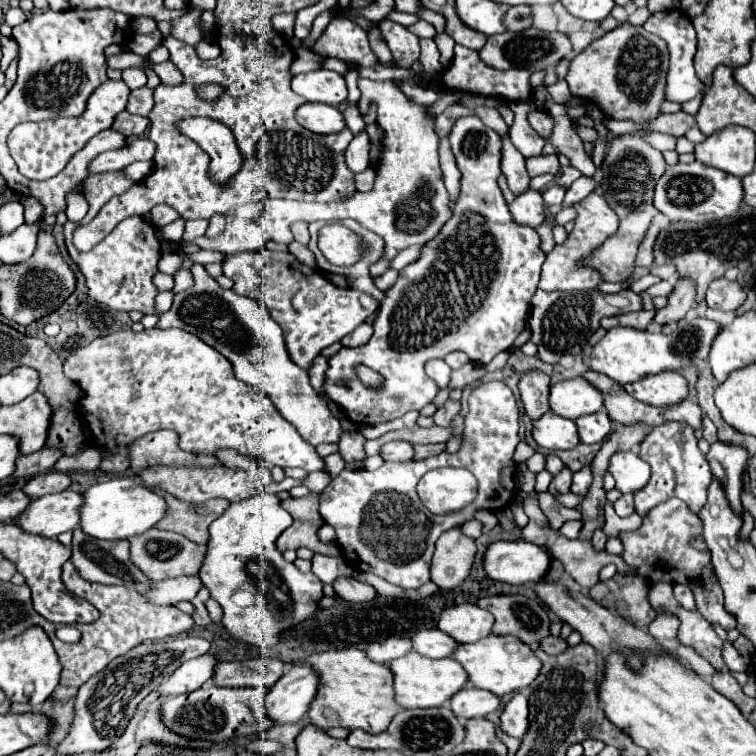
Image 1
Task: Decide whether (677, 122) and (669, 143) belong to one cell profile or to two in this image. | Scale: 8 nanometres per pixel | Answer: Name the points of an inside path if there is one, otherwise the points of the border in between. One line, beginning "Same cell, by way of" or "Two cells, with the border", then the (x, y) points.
Two cells, with the border (645, 130), (652, 132), (668, 133), (669, 135), (675, 136), (676, 138)

